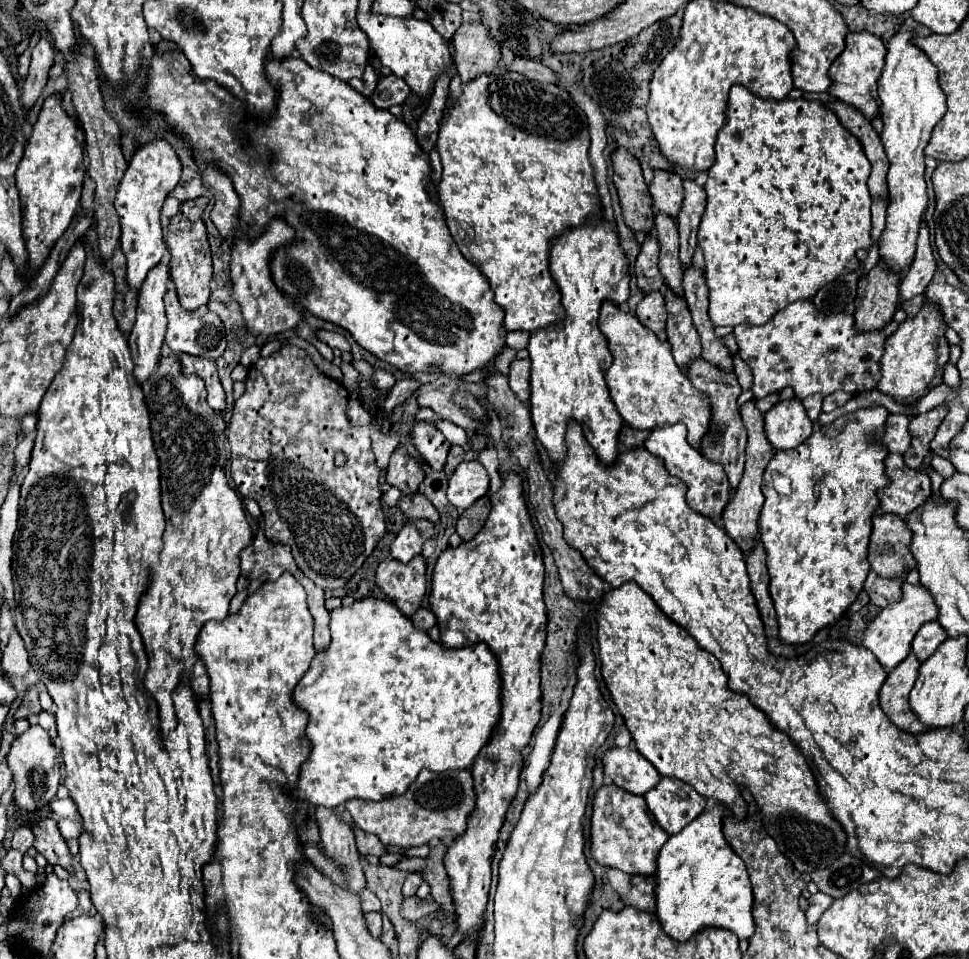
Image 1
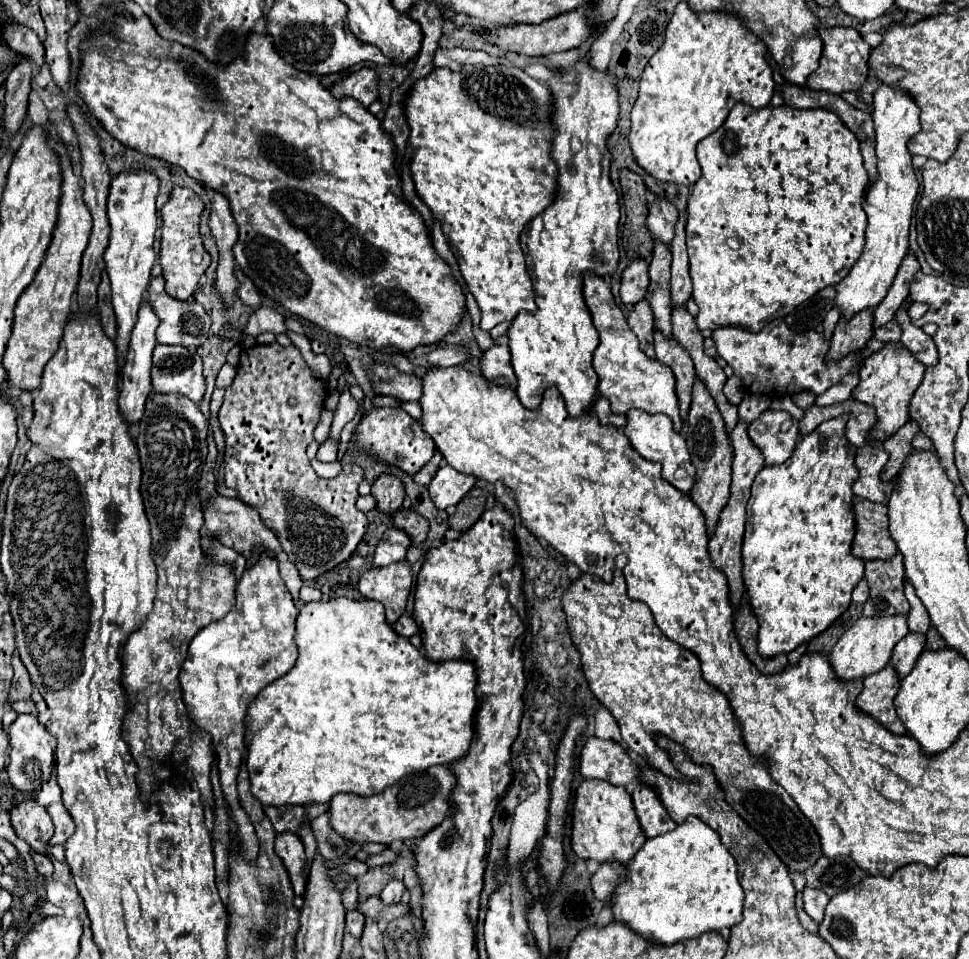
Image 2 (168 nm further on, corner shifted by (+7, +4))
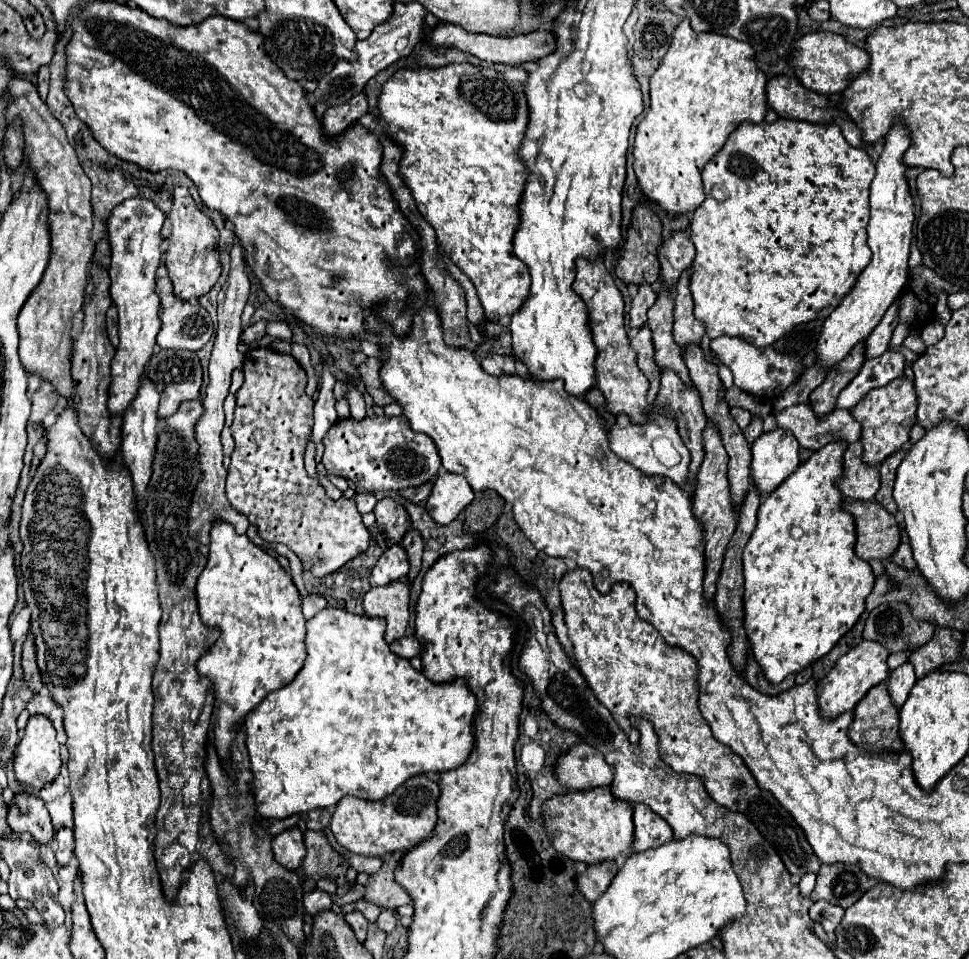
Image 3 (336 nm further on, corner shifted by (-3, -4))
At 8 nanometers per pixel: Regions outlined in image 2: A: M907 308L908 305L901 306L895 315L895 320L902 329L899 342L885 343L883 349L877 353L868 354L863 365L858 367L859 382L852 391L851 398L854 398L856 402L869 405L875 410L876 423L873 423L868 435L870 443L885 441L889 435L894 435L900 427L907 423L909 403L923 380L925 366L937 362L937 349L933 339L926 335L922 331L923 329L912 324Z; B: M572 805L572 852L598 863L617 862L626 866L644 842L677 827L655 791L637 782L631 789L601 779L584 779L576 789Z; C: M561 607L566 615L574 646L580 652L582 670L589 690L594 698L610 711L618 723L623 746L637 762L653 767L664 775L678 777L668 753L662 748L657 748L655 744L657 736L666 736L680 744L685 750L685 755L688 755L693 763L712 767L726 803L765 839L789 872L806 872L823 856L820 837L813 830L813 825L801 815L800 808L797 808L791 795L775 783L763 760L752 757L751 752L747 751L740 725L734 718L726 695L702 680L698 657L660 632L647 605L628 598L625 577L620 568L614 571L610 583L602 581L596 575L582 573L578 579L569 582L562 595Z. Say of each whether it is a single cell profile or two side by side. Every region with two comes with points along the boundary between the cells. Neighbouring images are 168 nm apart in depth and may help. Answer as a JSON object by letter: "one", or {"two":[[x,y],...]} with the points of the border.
{"A":{"two":[[899,341],[911,353],[924,366]]},"B":{"two":[[630,789],[633,811],[639,829],[647,837]]},"C":"one"}

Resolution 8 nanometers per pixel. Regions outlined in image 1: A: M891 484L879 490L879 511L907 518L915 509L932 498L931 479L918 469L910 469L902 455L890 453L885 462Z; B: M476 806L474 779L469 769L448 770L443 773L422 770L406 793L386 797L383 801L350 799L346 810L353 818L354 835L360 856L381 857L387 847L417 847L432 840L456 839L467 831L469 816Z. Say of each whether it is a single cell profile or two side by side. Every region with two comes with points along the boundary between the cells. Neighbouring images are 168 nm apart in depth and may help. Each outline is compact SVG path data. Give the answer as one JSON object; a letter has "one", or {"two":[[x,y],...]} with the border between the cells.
{"A":"one","B":{"two":[[354,826],[356,825],[364,831],[374,834],[387,846]]}}

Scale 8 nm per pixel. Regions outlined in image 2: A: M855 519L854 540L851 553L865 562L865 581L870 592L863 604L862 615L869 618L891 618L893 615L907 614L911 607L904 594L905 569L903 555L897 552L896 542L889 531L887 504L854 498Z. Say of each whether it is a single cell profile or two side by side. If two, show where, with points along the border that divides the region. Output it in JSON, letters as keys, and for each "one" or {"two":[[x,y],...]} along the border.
{"A":{"two":[[896,551],[887,558],[870,559],[865,562]]}}

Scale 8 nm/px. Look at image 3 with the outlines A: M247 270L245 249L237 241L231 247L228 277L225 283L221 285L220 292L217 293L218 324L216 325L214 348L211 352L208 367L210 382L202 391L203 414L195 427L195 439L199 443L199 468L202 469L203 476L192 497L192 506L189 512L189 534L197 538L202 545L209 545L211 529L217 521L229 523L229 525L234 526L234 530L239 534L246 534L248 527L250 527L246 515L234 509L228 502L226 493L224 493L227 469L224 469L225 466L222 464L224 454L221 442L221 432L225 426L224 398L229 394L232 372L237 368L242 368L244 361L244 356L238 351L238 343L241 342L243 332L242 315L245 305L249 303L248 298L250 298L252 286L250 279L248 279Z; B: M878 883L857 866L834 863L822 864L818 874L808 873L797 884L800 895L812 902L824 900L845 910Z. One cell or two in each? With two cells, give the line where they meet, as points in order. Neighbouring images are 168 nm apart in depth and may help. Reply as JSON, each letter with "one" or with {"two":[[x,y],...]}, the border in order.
{"A":"one","B":{"two":[[817,874],[815,885],[809,896]]}}

